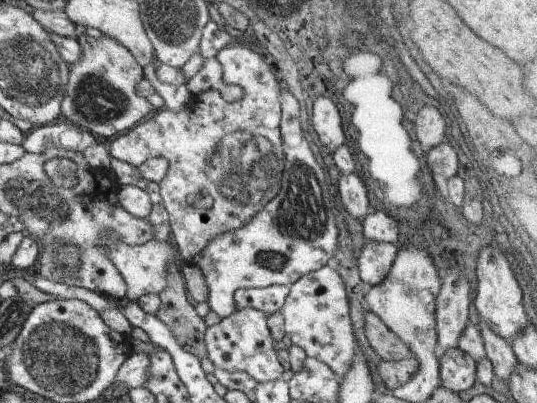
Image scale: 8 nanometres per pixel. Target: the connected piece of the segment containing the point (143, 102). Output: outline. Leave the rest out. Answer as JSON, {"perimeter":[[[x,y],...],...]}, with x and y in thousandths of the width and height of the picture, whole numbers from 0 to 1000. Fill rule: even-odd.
{"perimeter":[[[155,82],[142,99],[151,112],[151,141],[143,156],[127,161],[128,191],[121,221],[121,246],[114,251],[112,295],[140,308],[160,328],[173,330],[184,347],[199,355],[220,333],[248,320],[289,266],[274,251],[274,243],[263,241],[255,231],[255,208],[268,194],[268,181],[263,161],[255,156],[255,146],[225,107],[218,107],[214,97],[207,97],[203,87],[196,84],[190,84],[184,97],[177,97],[177,92],[166,92],[164,82]]]}

